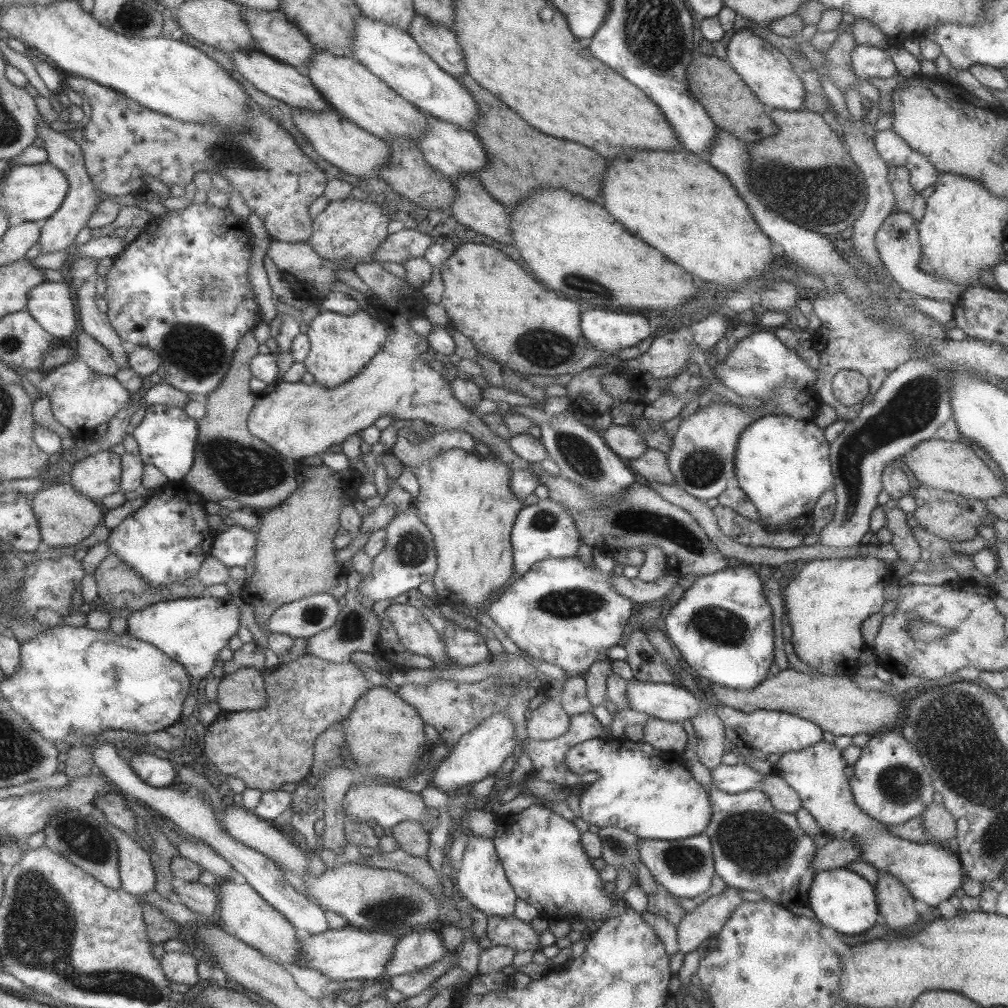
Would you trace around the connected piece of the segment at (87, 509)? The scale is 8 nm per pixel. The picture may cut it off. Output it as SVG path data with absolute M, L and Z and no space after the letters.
M68 481L44 486L34 494L31 506L39 525L41 540L51 548L79 547L91 542L95 528L105 519L100 503L78 493Z

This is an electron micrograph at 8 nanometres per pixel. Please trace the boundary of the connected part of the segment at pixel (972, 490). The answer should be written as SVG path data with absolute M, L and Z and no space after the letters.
M932 438L919 442L918 446L902 456L899 462L917 485L946 490L969 499L983 501L991 496L998 498L1005 495L1006 484L1002 482L1002 478L994 475L984 460L980 459L963 440L950 442Z

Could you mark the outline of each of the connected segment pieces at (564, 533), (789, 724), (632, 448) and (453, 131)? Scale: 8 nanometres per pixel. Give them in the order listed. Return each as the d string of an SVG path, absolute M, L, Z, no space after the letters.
M548 498L538 499L538 503L524 506L518 512L511 533L511 544L514 552L514 571L522 576L542 560L576 557L582 543L573 516L562 503Z
M716 705L716 714L722 719L725 726L725 736L732 743L742 748L750 749L744 756L749 759L768 759L771 753L782 754L788 751L806 749L823 739L824 731L805 718L779 710L758 709L750 714L736 710L731 706Z
M611 424L601 433L610 450L625 461L642 456L648 447L644 436L637 429L634 429L631 424Z
M429 116L428 129L424 131L422 139L416 142L422 150L426 162L435 170L438 170L445 178L451 181L457 180L461 174L473 174L478 170L483 170L488 163L488 154L480 138L473 130L462 128L448 121Z

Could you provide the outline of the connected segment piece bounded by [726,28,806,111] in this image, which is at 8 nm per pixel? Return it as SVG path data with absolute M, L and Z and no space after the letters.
M744 28L734 34L726 48L726 55L732 69L746 82L762 105L788 111L802 110L806 98L802 80L792 69L790 60L772 44L754 34L750 29Z

